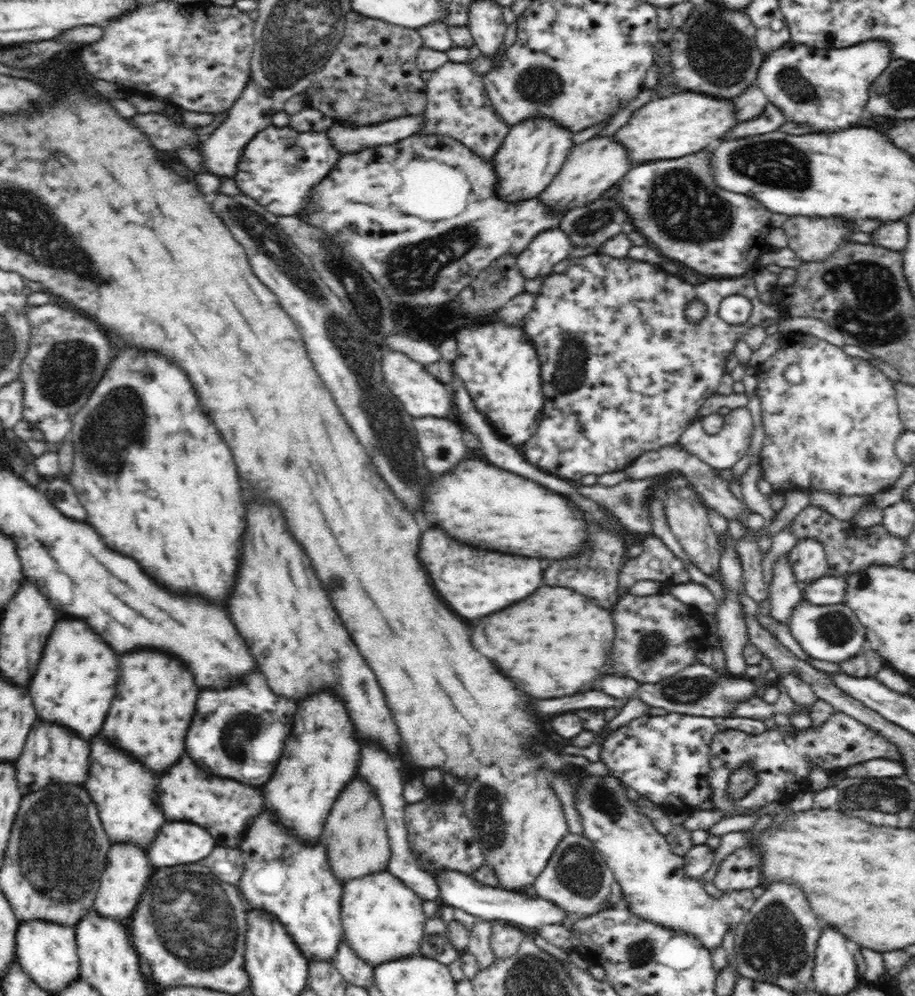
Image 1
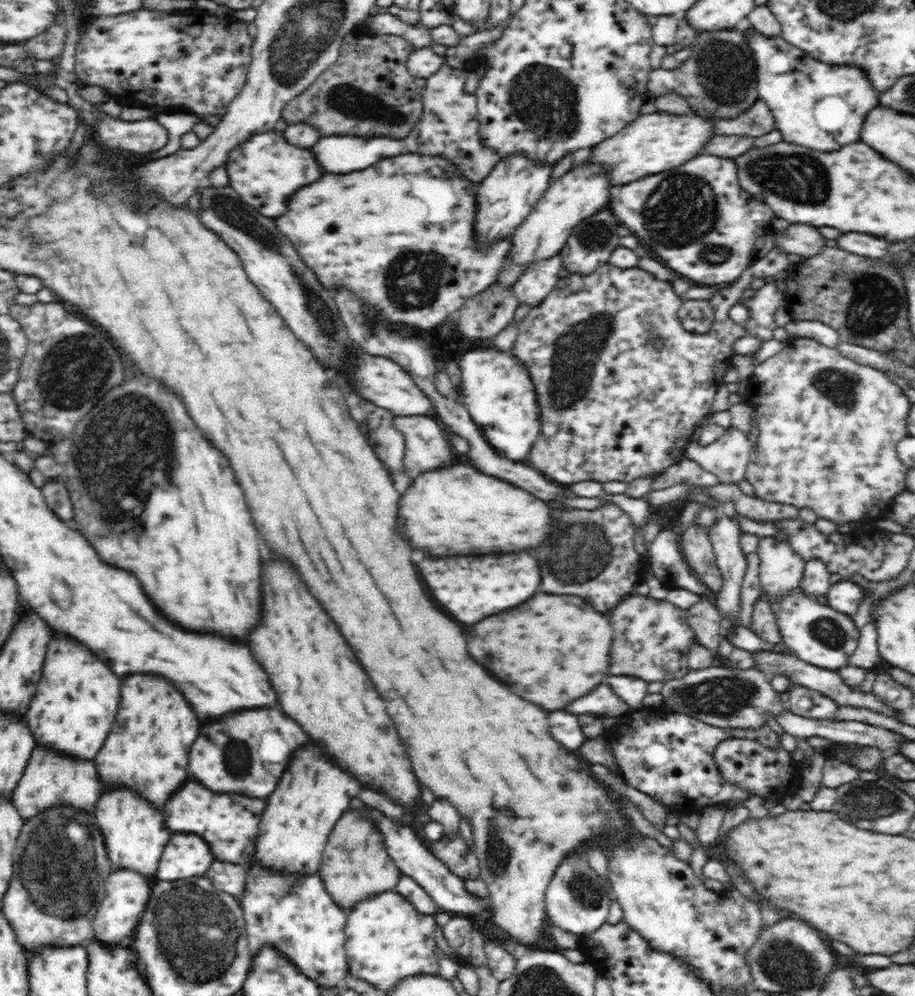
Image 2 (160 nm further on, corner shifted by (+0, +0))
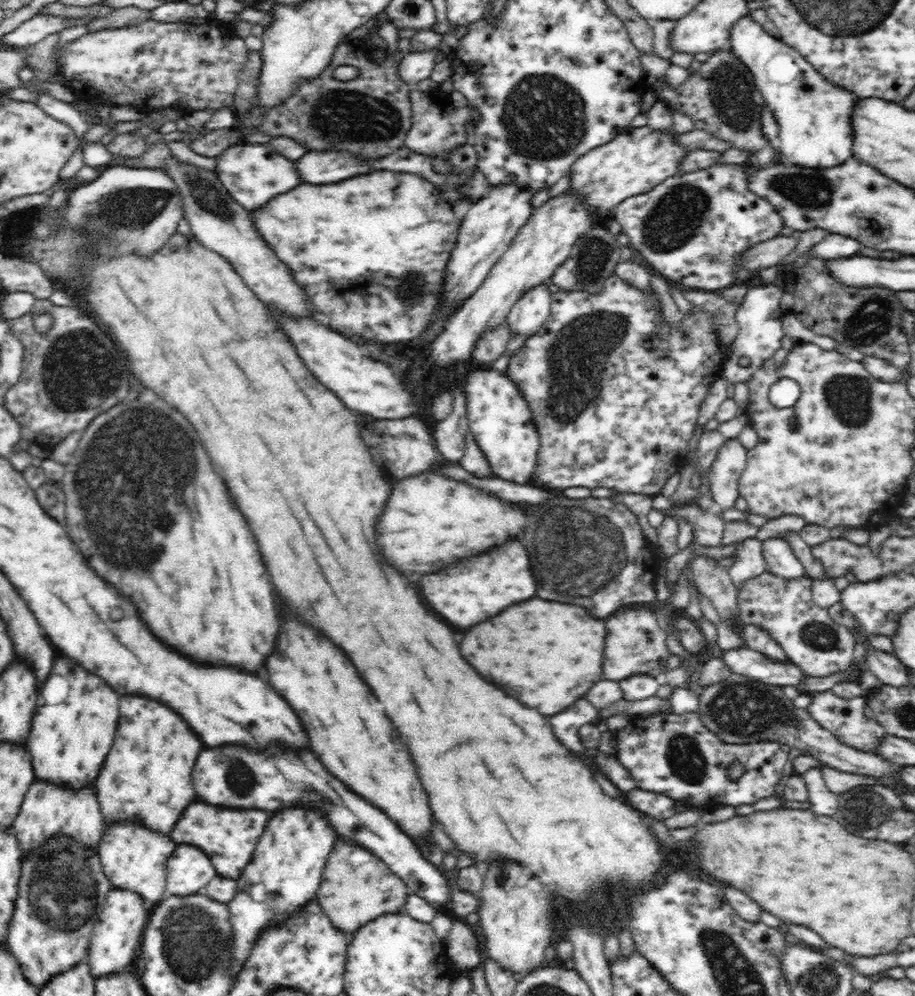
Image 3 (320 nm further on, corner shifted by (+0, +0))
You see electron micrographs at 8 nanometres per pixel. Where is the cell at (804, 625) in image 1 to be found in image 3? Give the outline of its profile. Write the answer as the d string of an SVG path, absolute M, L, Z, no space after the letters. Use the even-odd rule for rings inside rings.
M768 571L760 576L755 576L747 580L737 589L737 603L739 610L739 622L742 625L753 624L754 627L764 630L772 637L787 654L789 662L795 664L797 668L808 677L824 677L844 672L852 666L854 662L855 636L842 624L838 624L828 615L825 608L820 608L812 596L812 579L810 577L800 577L797 579L784 579L773 575Z

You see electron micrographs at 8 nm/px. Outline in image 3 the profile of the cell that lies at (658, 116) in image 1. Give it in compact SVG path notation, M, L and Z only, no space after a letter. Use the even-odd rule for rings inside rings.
M648 125L630 128L614 140L590 150L571 164L569 192L577 192L585 205L598 216L612 216L616 206L634 194L650 192L654 186L681 172L679 162L688 149L675 142L672 132L660 132Z

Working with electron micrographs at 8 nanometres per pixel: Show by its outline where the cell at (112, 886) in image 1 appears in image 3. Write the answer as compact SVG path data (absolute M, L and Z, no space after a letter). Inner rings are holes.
M113 887L100 910L89 942L87 963L96 980L104 975L126 973L126 968L138 957L144 928L154 906L140 899L136 892Z

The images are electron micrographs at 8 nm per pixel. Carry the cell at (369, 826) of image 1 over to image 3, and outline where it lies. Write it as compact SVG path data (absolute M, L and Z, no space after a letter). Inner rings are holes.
M338 836L316 891L324 915L338 930L350 935L383 915L400 913L409 896L407 885L382 860L344 836Z

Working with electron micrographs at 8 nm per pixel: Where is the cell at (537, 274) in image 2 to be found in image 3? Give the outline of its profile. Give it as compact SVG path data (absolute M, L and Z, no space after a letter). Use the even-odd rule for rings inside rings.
M544 284L528 290L514 306L507 316L507 327L511 334L522 334L524 338L534 336L540 326L546 322L551 312L551 292Z

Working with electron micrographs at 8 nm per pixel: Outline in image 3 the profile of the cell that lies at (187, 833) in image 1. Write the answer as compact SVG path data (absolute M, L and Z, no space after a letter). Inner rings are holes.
M180 844L167 863L167 896L196 894L217 876L210 858L198 847Z

